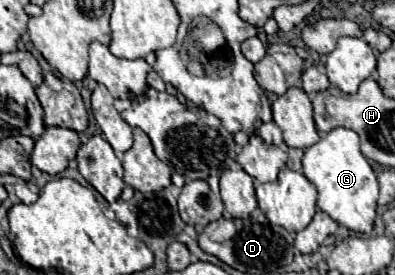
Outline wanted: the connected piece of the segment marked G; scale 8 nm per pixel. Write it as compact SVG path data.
M334 128L320 138L314 146L304 152L302 158L304 176L316 186L318 208L326 212L338 226L348 230L370 234L374 224L376 200L378 200L378 180L368 160L360 152L360 142L356 132L348 128Z

